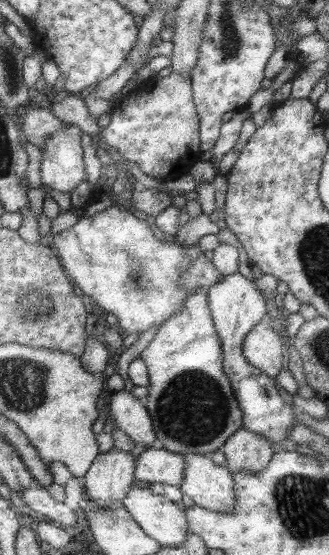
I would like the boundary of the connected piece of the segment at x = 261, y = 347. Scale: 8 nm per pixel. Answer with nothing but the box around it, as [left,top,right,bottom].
[243,320,281,377]

